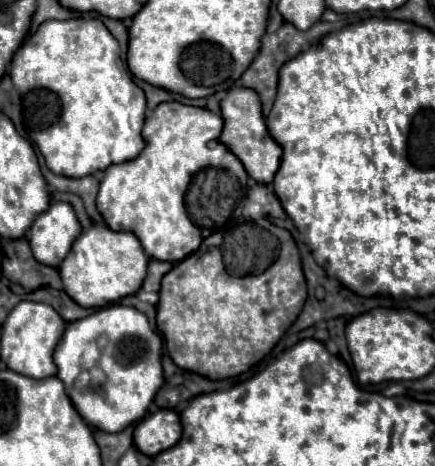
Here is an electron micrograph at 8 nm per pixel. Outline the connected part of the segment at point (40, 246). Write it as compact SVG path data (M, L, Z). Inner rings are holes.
M52 202L50 208L34 220L28 242L38 262L56 268L80 232L82 228L72 206L68 202Z

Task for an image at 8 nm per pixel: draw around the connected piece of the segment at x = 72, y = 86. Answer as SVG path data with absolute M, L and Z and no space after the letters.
M70 18L42 22L14 54L10 76L22 98L24 122L28 118L28 138L38 146L46 166L54 174L82 178L106 170L110 164L134 160L142 152L144 140L140 130L146 114L146 96L132 82L132 74L120 58L118 40L108 32L102 20Z

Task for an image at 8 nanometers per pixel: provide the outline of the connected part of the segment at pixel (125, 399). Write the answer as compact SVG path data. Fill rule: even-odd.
M110 304L66 326L66 332L54 350L54 364L58 366L56 376L64 382L66 394L72 398L80 416L94 428L120 432L146 416L150 402L162 388L164 372L160 354L162 336L150 328L146 314L134 306ZM128 336L140 338L140 366L122 366L118 362L116 346Z

